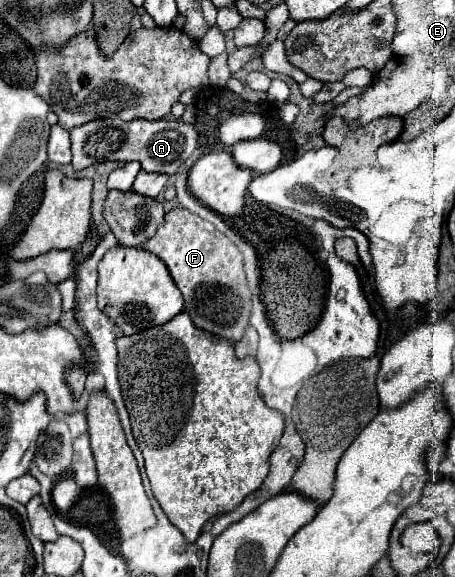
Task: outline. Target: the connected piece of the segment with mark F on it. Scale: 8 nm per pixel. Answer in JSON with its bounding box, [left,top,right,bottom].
[144,206,252,342]

